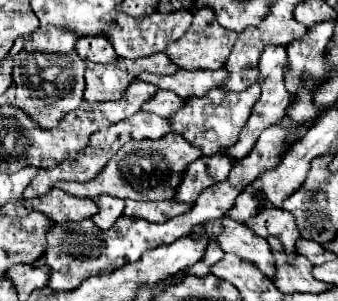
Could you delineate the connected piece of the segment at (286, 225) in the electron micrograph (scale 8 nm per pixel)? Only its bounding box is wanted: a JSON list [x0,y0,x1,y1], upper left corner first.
[246,204,300,256]

